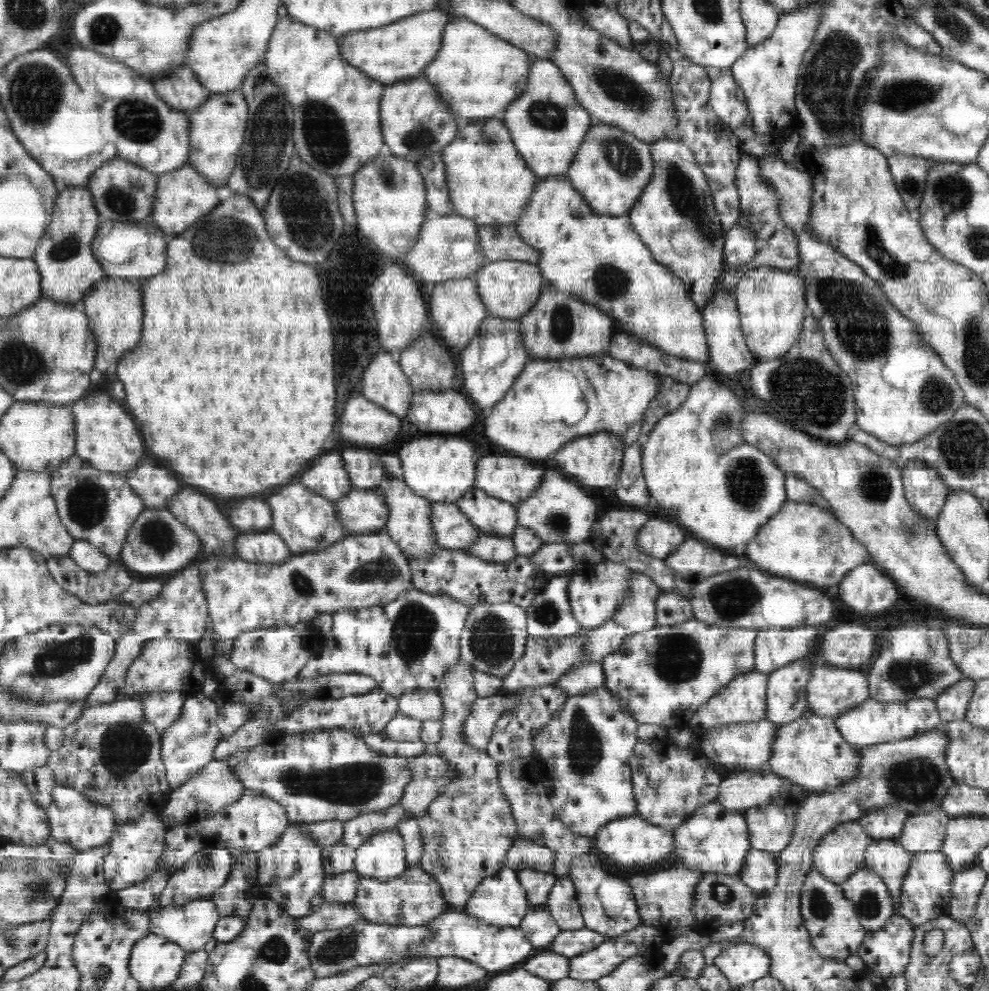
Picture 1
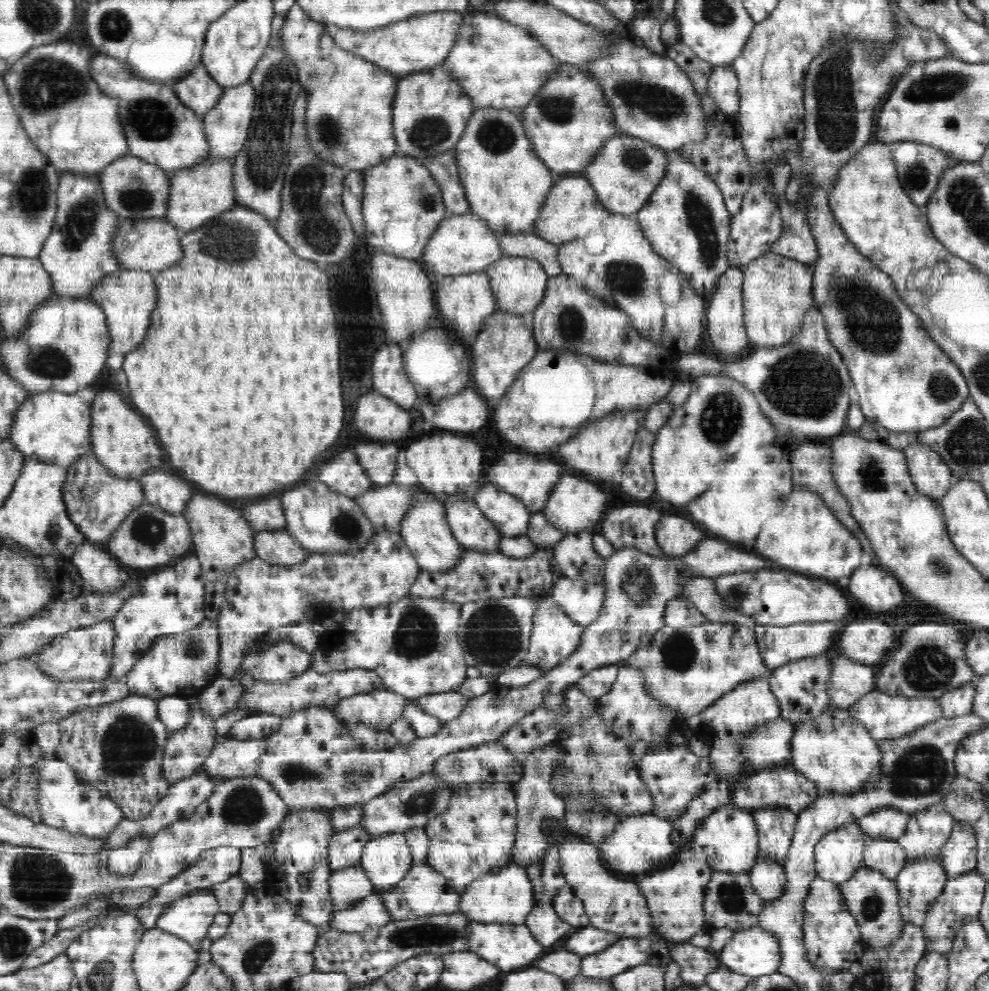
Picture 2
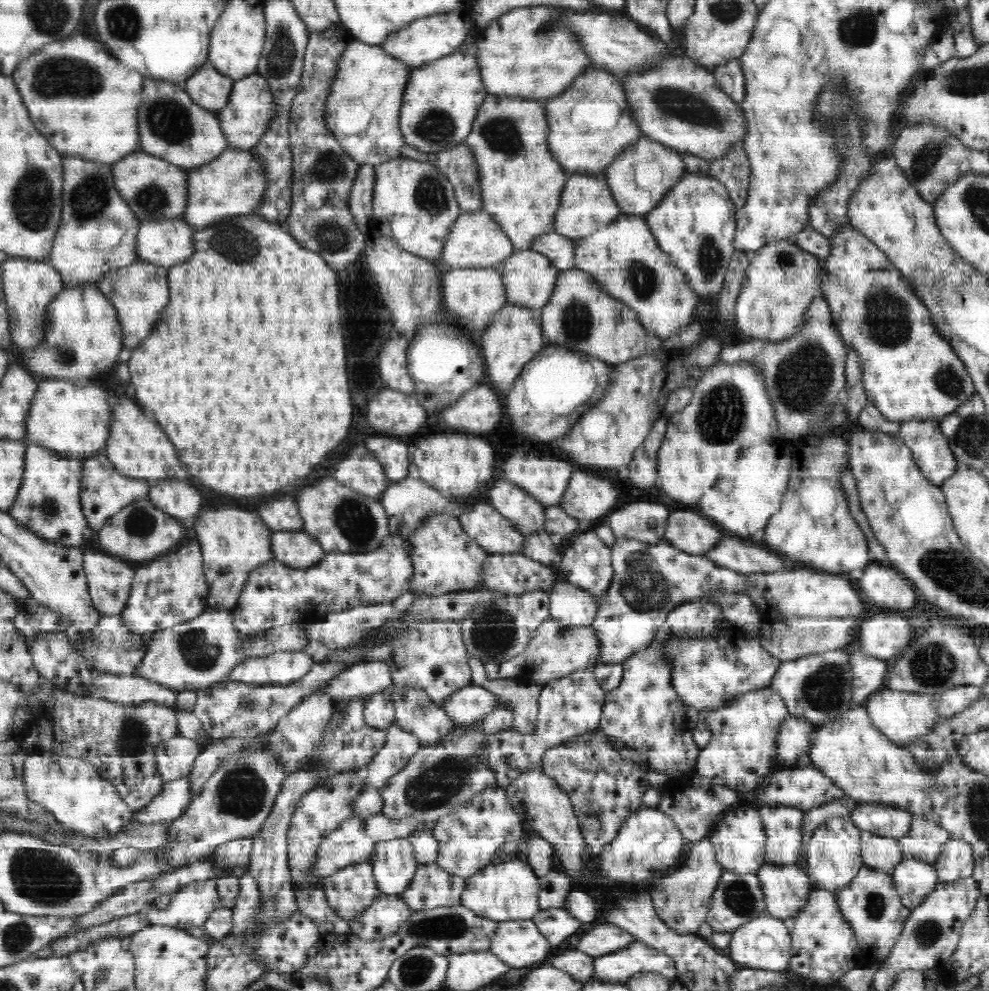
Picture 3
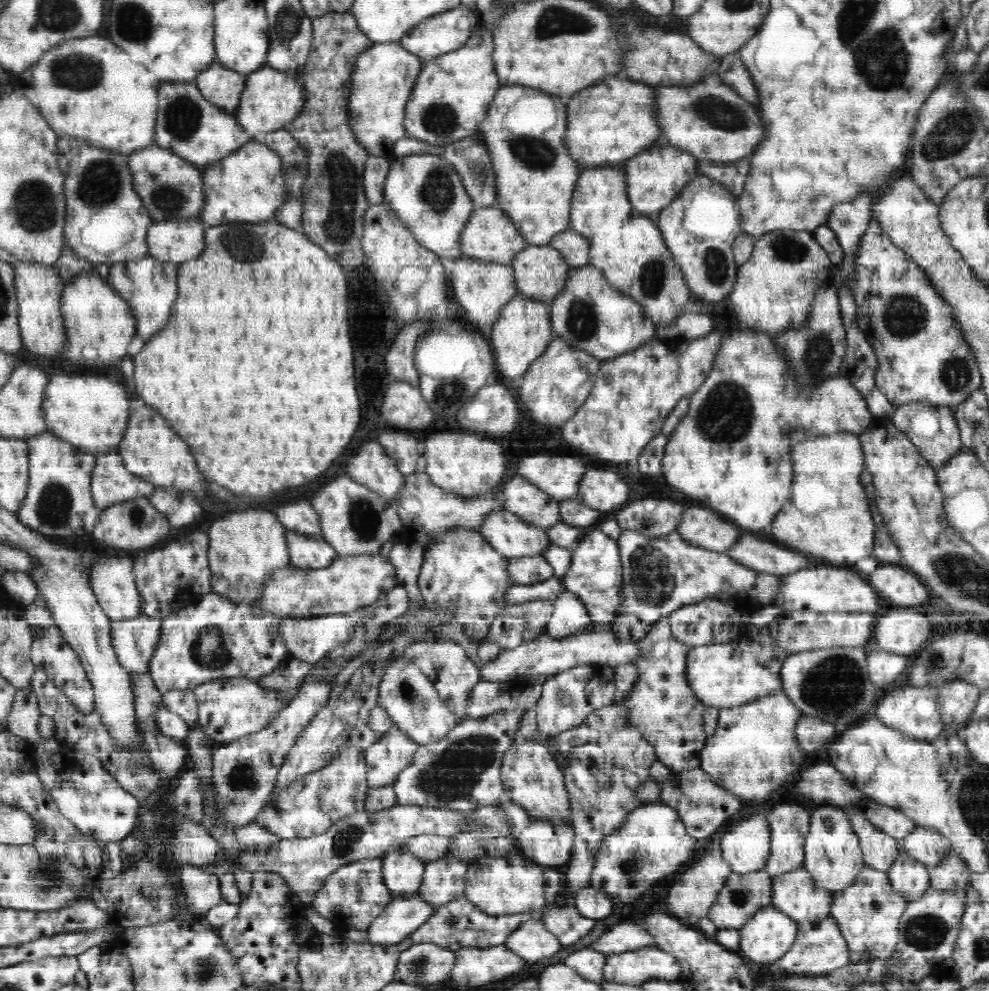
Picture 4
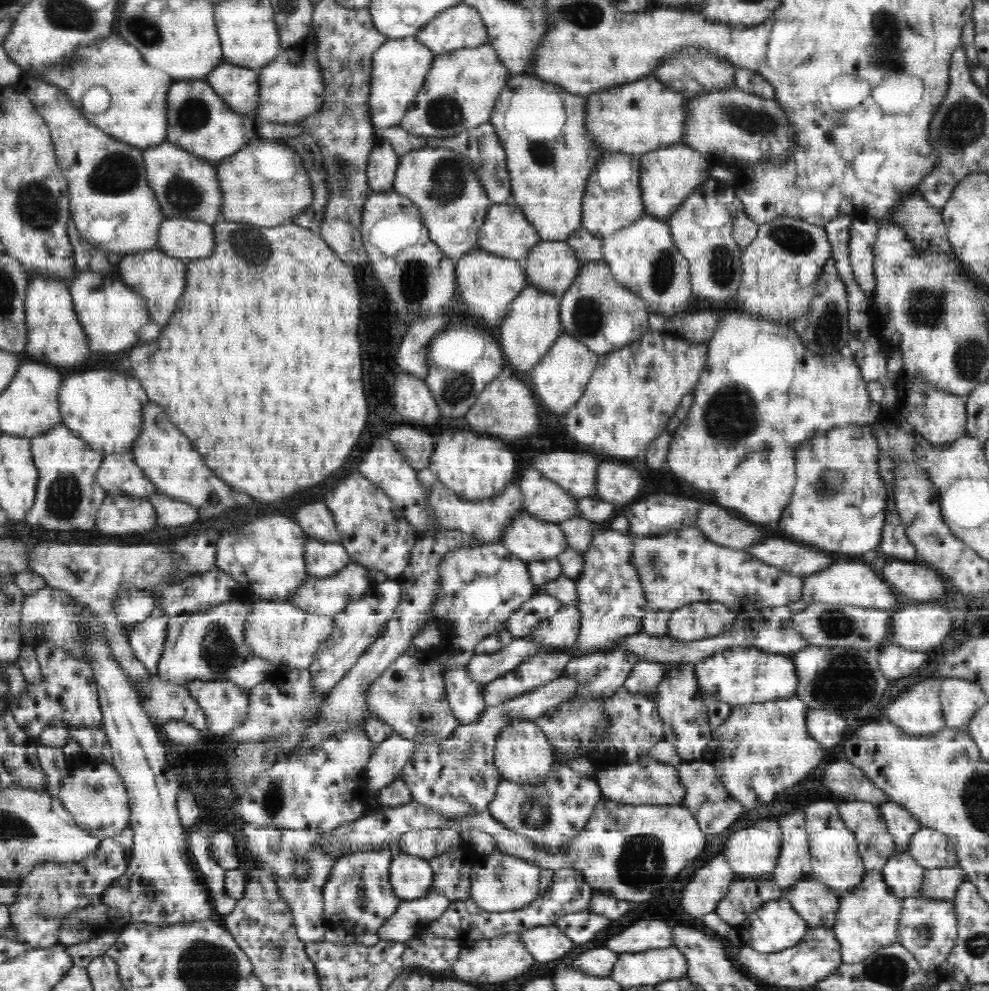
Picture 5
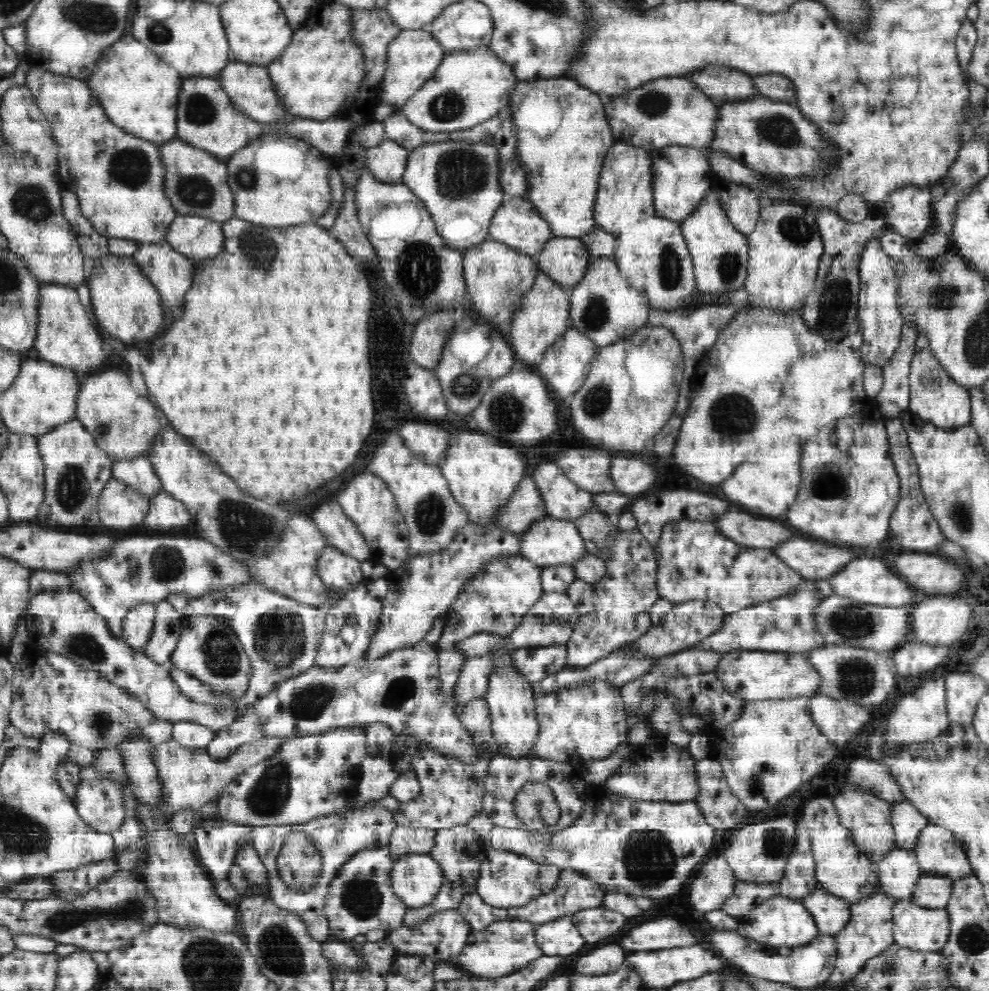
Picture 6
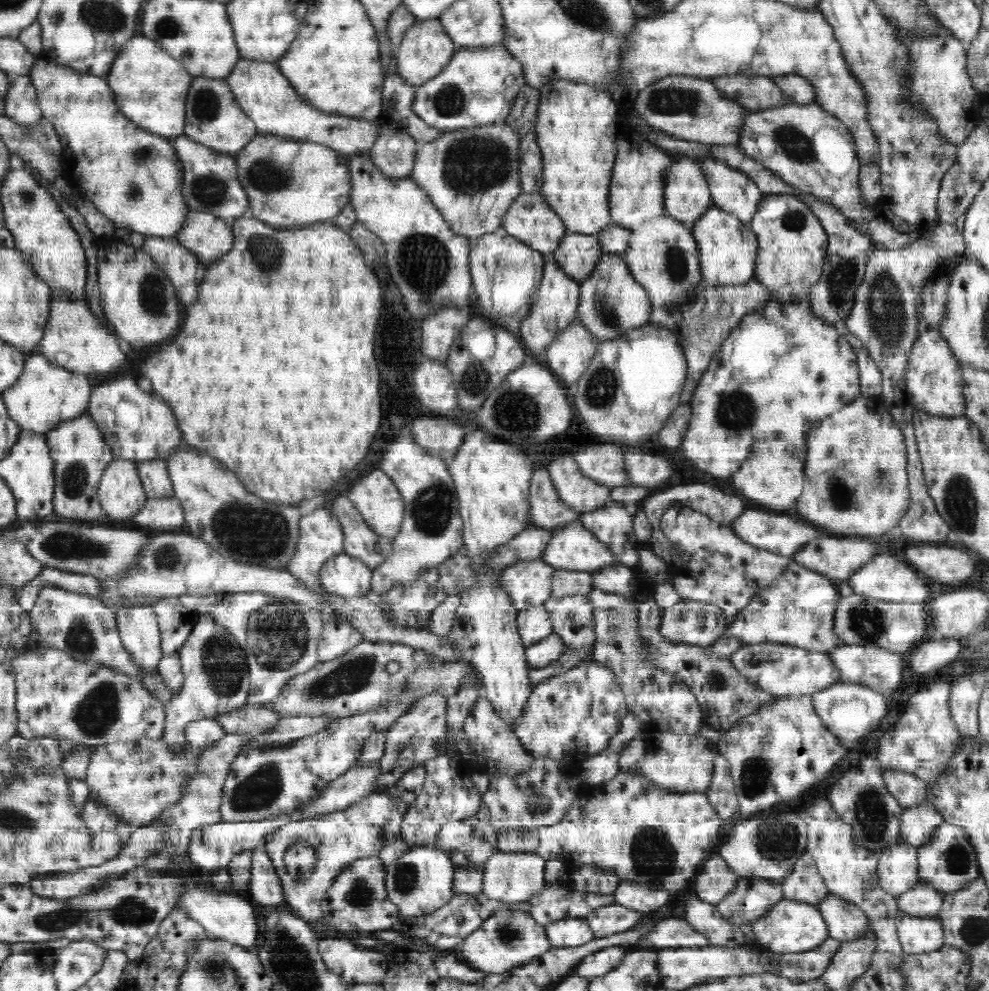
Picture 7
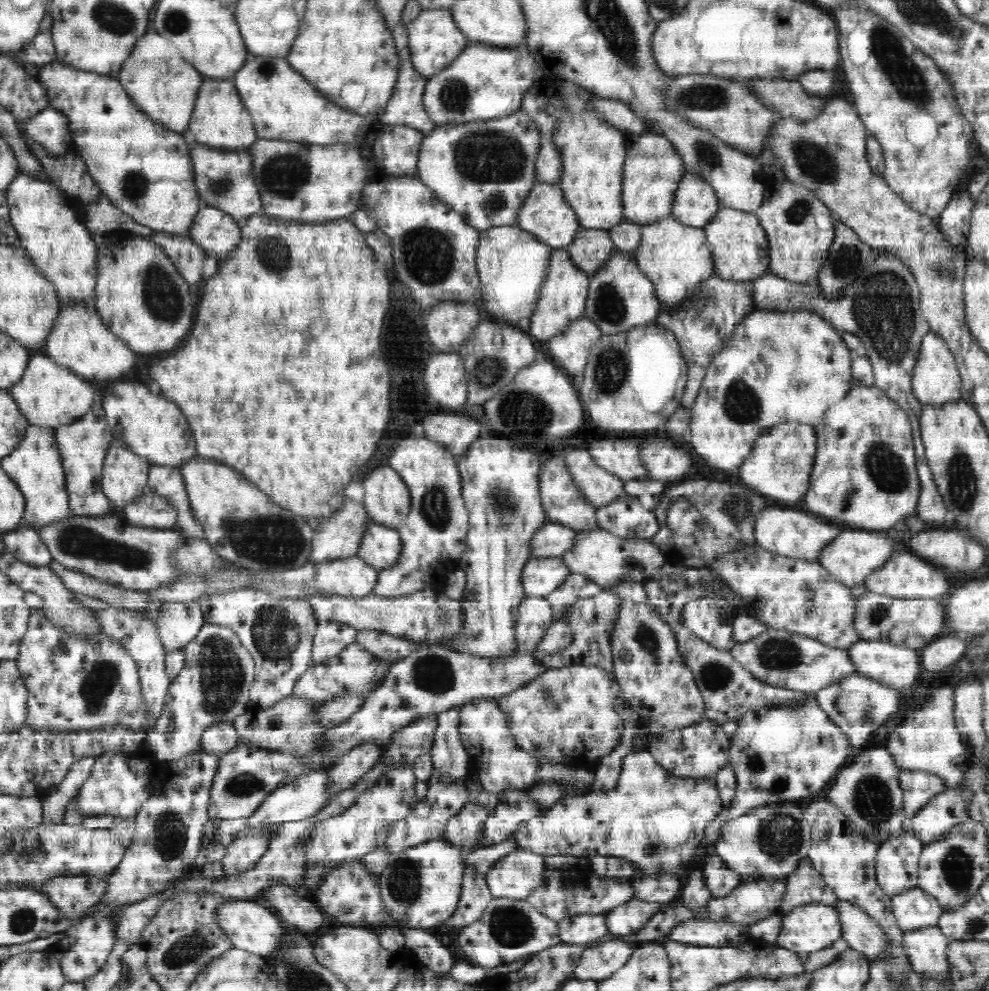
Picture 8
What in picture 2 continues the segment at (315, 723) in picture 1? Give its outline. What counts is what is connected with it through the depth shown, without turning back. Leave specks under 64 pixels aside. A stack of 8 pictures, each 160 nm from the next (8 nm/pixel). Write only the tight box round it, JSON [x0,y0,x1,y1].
[230,688,406,741]

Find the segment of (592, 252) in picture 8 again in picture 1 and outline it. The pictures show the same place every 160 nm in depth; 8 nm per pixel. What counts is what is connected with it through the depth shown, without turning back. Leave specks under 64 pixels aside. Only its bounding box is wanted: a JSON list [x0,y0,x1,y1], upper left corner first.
[473,260,546,319]

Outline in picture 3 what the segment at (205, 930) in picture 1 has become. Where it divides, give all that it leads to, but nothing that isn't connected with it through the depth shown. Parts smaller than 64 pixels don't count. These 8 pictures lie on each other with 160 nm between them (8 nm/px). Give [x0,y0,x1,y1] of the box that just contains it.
[144,879,220,930]

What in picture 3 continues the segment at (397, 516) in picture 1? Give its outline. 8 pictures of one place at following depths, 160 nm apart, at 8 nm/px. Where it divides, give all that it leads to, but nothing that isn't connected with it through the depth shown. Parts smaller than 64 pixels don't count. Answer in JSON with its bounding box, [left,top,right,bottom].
[406,513,489,597]

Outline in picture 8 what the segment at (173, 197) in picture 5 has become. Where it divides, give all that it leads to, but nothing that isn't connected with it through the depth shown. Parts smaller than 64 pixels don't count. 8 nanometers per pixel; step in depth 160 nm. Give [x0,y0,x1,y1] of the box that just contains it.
[189,143,262,222]

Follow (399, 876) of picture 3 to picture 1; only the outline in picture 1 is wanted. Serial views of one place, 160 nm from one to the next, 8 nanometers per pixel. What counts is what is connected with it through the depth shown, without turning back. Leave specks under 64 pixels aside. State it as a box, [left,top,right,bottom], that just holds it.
[355,828,408,881]

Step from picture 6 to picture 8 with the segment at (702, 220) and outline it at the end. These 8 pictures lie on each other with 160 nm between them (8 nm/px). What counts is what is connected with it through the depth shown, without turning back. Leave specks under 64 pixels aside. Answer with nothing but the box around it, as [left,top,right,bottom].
[703,207,769,282]

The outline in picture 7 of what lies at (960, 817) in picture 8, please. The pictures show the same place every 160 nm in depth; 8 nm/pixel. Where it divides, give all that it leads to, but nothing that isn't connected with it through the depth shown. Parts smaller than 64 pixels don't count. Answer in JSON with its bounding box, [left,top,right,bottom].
[901,805,944,847]

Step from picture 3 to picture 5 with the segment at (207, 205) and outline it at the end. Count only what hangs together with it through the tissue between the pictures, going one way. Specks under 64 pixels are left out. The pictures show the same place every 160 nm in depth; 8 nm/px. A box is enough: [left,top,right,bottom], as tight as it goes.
[215,142,313,227]

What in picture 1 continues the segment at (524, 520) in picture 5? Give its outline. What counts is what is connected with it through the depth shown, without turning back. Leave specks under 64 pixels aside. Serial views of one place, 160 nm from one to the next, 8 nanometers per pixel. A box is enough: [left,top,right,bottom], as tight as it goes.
[430,501,481,549]

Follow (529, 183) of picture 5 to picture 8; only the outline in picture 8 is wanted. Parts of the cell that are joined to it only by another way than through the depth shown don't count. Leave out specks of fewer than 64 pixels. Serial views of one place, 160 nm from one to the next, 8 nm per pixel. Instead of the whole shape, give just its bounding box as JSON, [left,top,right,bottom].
[552,81,627,229]

